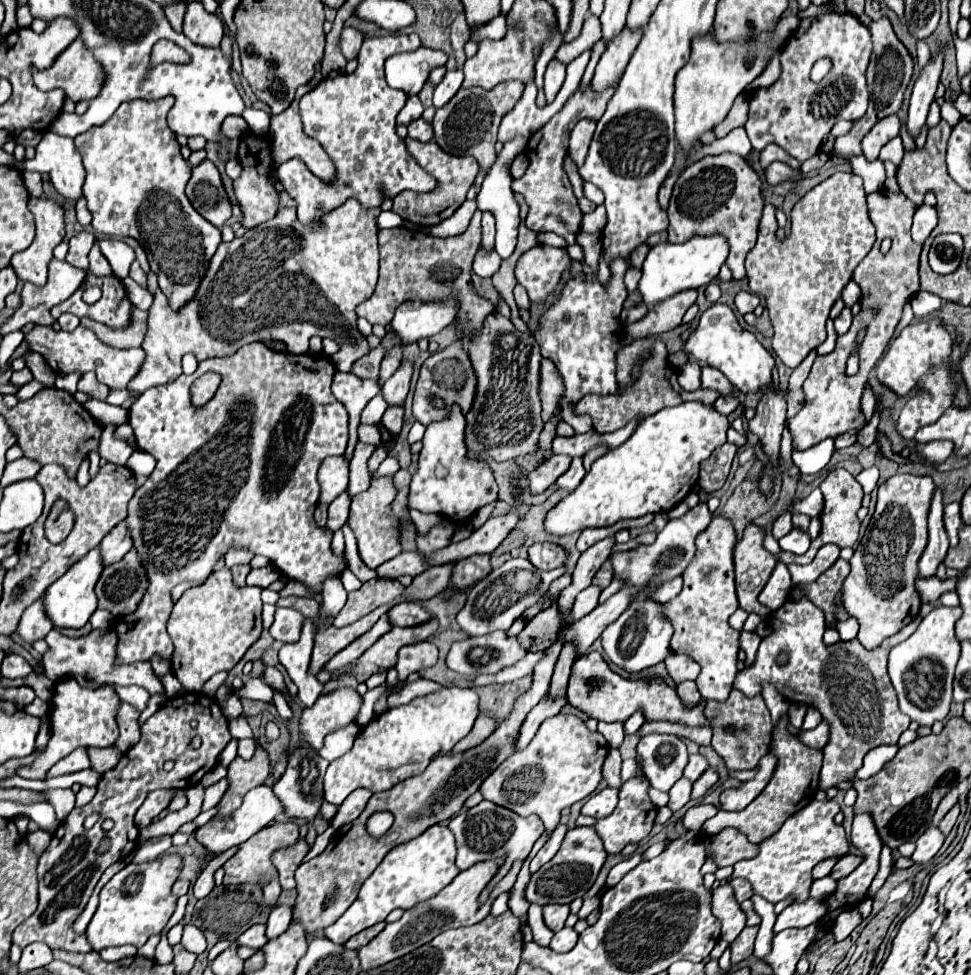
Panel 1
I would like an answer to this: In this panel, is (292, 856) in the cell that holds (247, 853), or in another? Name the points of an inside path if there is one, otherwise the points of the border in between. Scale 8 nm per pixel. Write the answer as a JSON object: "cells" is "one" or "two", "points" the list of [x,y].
{"cells":"two","points":[[278,879],[277,866],[272,862],[272,856],[281,849],[296,845],[302,838]]}

